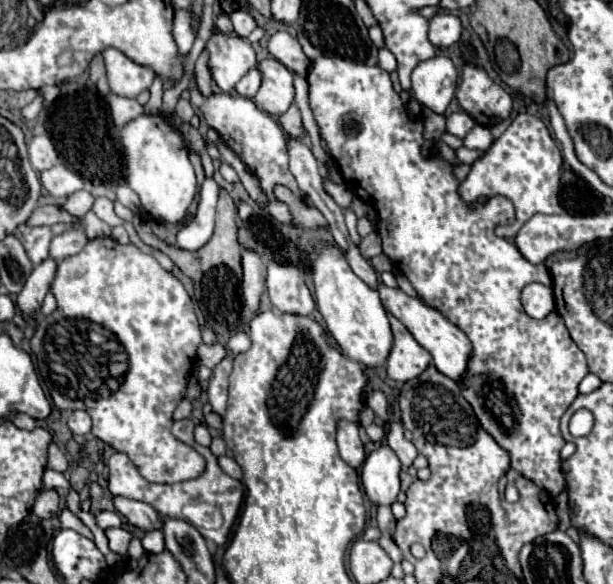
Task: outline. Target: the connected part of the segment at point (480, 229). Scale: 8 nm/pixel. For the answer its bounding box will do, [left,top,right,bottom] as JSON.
[306,57,588,497]

